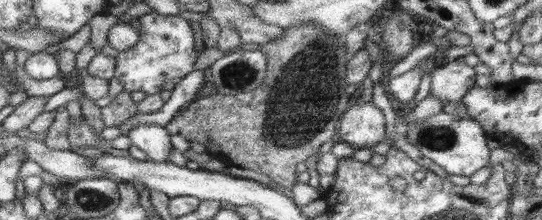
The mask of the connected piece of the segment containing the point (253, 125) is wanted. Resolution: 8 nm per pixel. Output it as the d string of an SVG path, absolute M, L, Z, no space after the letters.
M309 21L283 31L280 38L260 46L261 53L267 59L267 66L266 74L256 88L238 94L212 94L194 99L163 128L170 135L180 135L190 142L202 143L210 157L218 159L226 167L234 165L252 169L290 190L297 181L296 164L306 161L318 151L322 143L335 139L340 117L349 109L352 100L344 91L347 85L346 62L350 57L343 47L344 37L330 36Z

